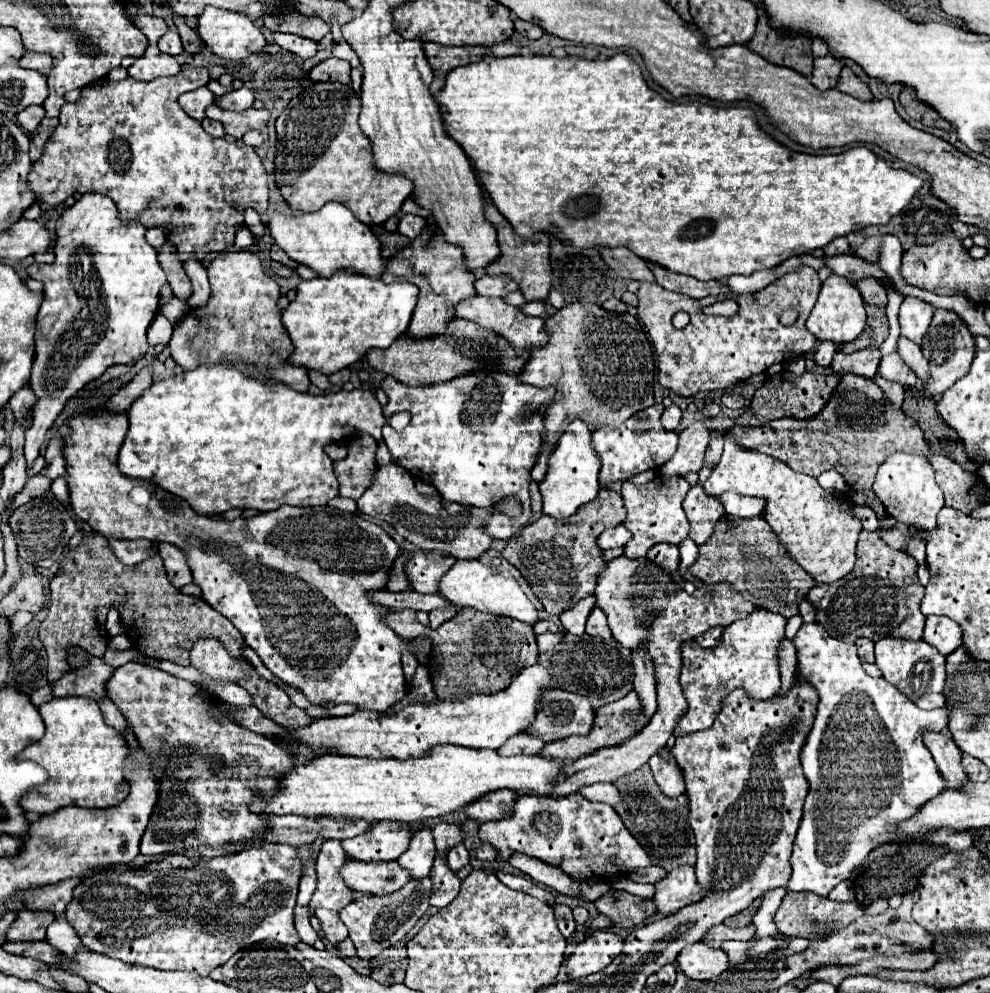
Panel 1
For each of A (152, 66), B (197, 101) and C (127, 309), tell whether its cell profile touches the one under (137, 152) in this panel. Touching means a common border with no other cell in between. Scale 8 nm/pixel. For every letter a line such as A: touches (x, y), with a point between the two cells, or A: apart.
A: touches (156, 77)
B: touches (183, 108)
C: touches (117, 207)

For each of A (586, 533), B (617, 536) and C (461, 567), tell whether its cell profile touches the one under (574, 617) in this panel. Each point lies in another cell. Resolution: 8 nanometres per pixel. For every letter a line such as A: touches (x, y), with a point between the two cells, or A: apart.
A: touches (575, 601)
B: apart
C: apart

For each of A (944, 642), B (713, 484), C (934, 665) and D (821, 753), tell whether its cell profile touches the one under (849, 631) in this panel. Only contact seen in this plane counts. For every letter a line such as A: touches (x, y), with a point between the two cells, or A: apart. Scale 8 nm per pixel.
A: touches (924, 626)
B: touches (853, 566)
C: touches (897, 636)
D: touches (833, 636)

